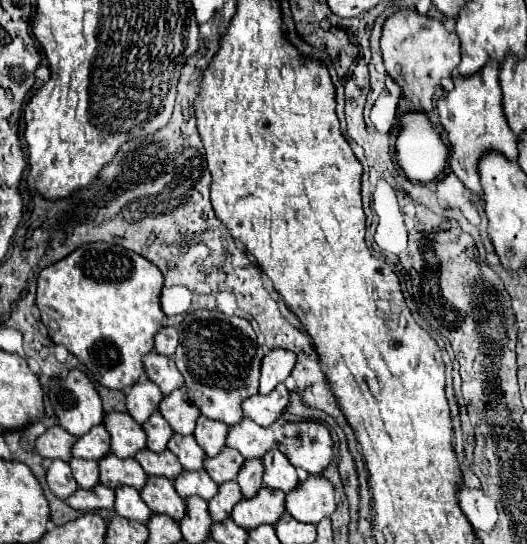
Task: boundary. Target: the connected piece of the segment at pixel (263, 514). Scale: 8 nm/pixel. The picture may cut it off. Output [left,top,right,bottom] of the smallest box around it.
[231,488,283,528]

